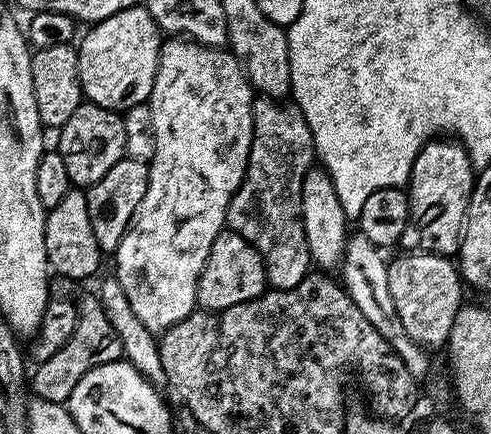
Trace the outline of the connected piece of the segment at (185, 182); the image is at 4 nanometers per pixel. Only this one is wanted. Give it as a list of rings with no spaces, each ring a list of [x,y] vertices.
[[[166,40],[162,43],[162,51],[158,53],[158,67],[156,68],[156,80],[152,84],[152,92],[148,99],[148,105],[152,112],[152,128],[156,136],[156,152],[154,159],[149,162],[150,183],[144,192],[144,200],[138,206],[136,221],[127,230],[120,240],[117,250],[113,251],[116,277],[120,287],[124,290],[124,296],[128,298],[132,310],[141,316],[148,314],[174,314],[175,319],[186,317],[194,313],[196,309],[196,284],[200,280],[200,272],[204,268],[204,260],[208,260],[208,252],[212,248],[215,236],[226,226],[226,209],[232,200],[232,196],[240,188],[240,184],[246,175],[246,165],[250,155],[252,144],[252,108],[256,94],[246,79],[246,71],[241,62],[234,57],[229,49],[216,46],[202,46],[199,42],[189,40]]]

